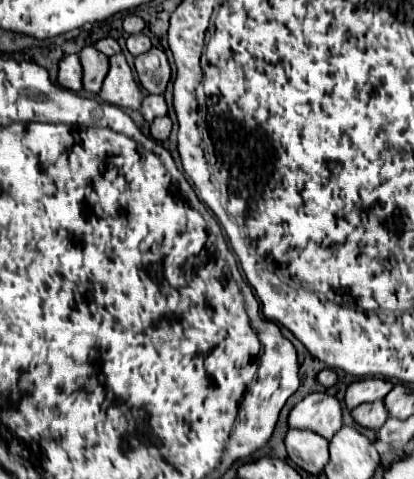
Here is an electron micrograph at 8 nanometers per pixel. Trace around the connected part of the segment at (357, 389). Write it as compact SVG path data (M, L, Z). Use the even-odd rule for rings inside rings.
M375 377L359 379L359 381L353 381L347 387L345 403L347 403L349 409L355 409L361 403L383 399L391 389L393 389L393 383L387 381L387 379L375 379Z

